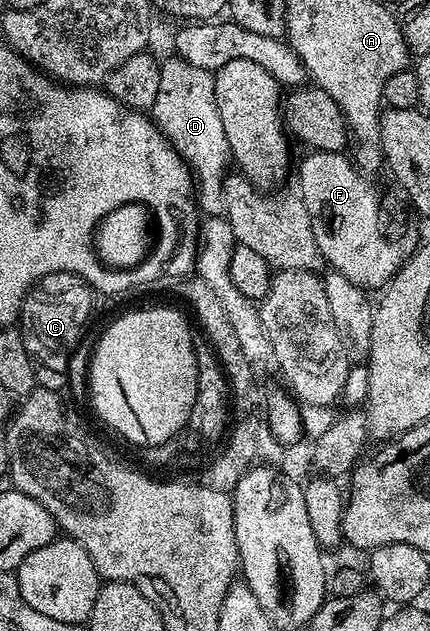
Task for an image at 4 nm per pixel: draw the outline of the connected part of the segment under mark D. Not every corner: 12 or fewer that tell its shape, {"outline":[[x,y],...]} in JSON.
{"outline":[[160,64],[150,115],[189,165],[199,210],[224,214],[231,153],[215,76]]}

